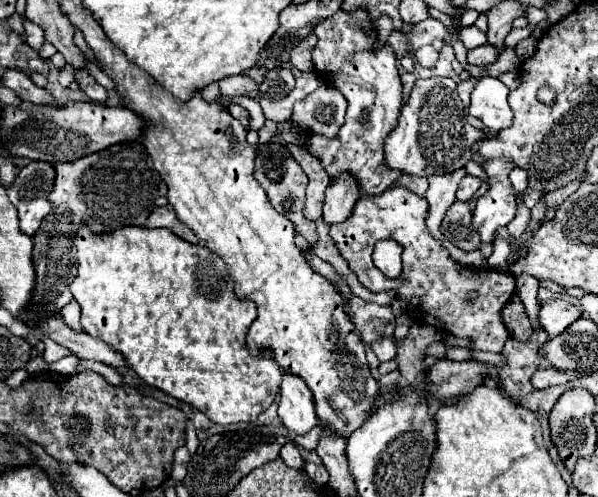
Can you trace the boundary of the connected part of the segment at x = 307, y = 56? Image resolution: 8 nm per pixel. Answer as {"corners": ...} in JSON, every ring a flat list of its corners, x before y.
{"corners":[[309,34,309,38,305,38,305,40,291,52,291,64,293,64,297,70,301,70,301,72,311,72,311,70,315,70,315,68,313,68,313,58,311,58,311,50,313,50,315,42,317,42,315,34]]}

